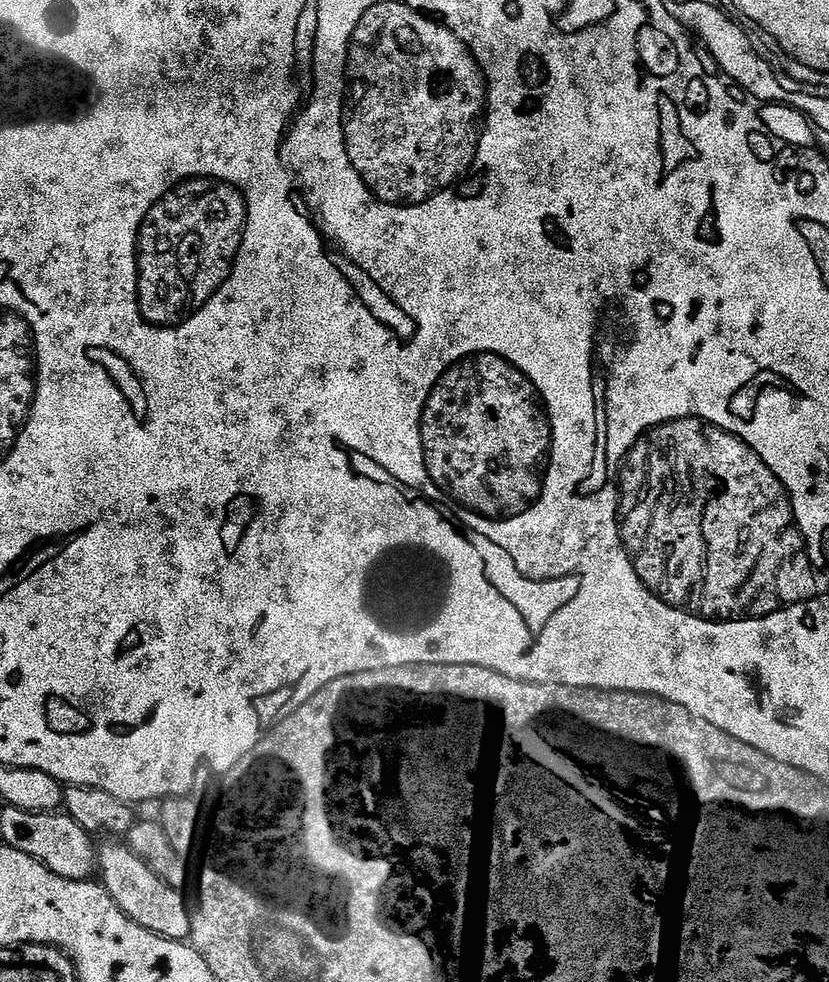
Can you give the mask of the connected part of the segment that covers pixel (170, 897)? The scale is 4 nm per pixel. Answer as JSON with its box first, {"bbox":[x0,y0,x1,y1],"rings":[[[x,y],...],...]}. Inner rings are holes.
{"bbox":[98,843,192,941],"rings":[[[114,843],[118,844],[108,844],[105,848],[103,845],[98,852],[98,876],[104,889],[110,894],[110,898],[114,898],[116,905],[131,920],[138,922],[138,926],[171,940],[187,941],[192,934],[192,914],[189,905],[187,903],[184,905],[183,895],[185,893],[171,888],[166,882],[162,882],[162,878],[158,878],[158,874],[154,874],[154,870],[150,870],[150,866],[146,866],[146,862],[142,862],[142,858],[138,858],[138,854],[134,854],[127,843]]]}

